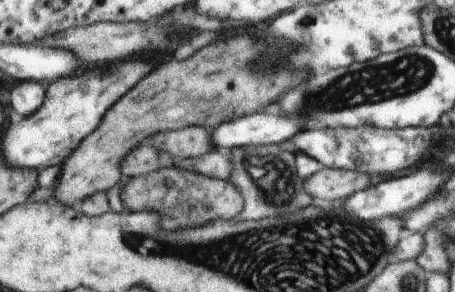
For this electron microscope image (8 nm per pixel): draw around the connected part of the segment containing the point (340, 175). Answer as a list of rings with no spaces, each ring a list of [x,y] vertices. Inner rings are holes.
[[[323,166],[314,175],[305,179],[303,186],[310,197],[331,203],[366,189],[375,181],[364,172]]]

